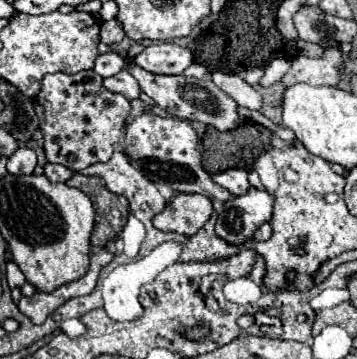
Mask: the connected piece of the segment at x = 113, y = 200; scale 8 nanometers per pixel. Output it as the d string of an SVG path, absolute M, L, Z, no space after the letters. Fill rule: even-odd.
M74 173L72 179L66 181L70 187L76 187L84 191L96 211L94 217L94 235L92 235L92 245L94 247L104 247L110 241L118 237L122 227L128 221L128 201L122 195L116 195L106 189L100 177L86 177L82 173Z

